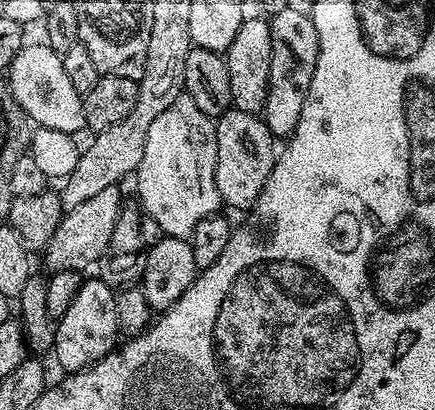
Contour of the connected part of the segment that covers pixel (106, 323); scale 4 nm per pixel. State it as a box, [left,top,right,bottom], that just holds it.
[52,278,120,373]

